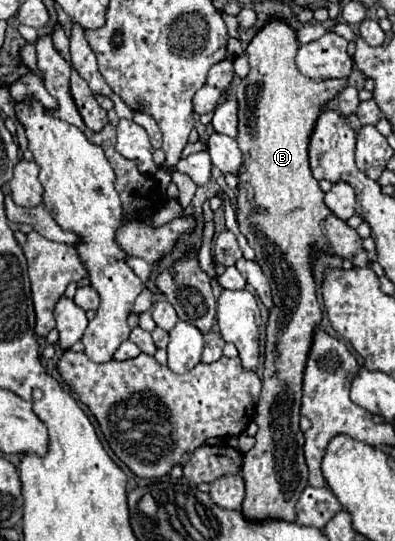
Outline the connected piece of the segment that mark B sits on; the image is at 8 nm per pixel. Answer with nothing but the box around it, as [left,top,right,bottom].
[237,18,371,522]

